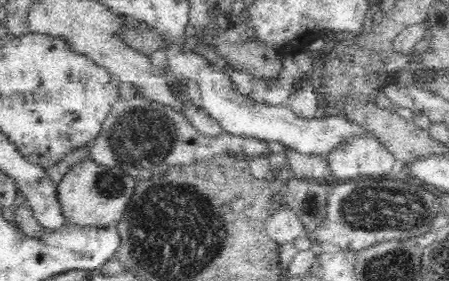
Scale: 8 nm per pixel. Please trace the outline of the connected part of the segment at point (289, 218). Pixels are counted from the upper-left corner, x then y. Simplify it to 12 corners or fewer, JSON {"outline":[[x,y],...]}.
{"outline":[[281,204],[265,220],[279,245],[306,235],[300,217]]}

